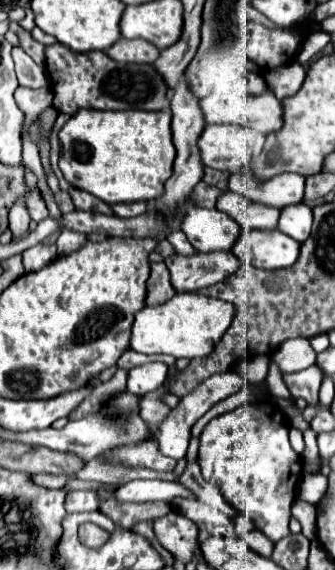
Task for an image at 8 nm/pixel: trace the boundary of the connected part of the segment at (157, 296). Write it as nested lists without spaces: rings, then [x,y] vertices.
[[[151,263],[151,275],[147,279],[147,305],[161,305],[175,295],[175,289],[169,283],[169,269],[161,263]]]

